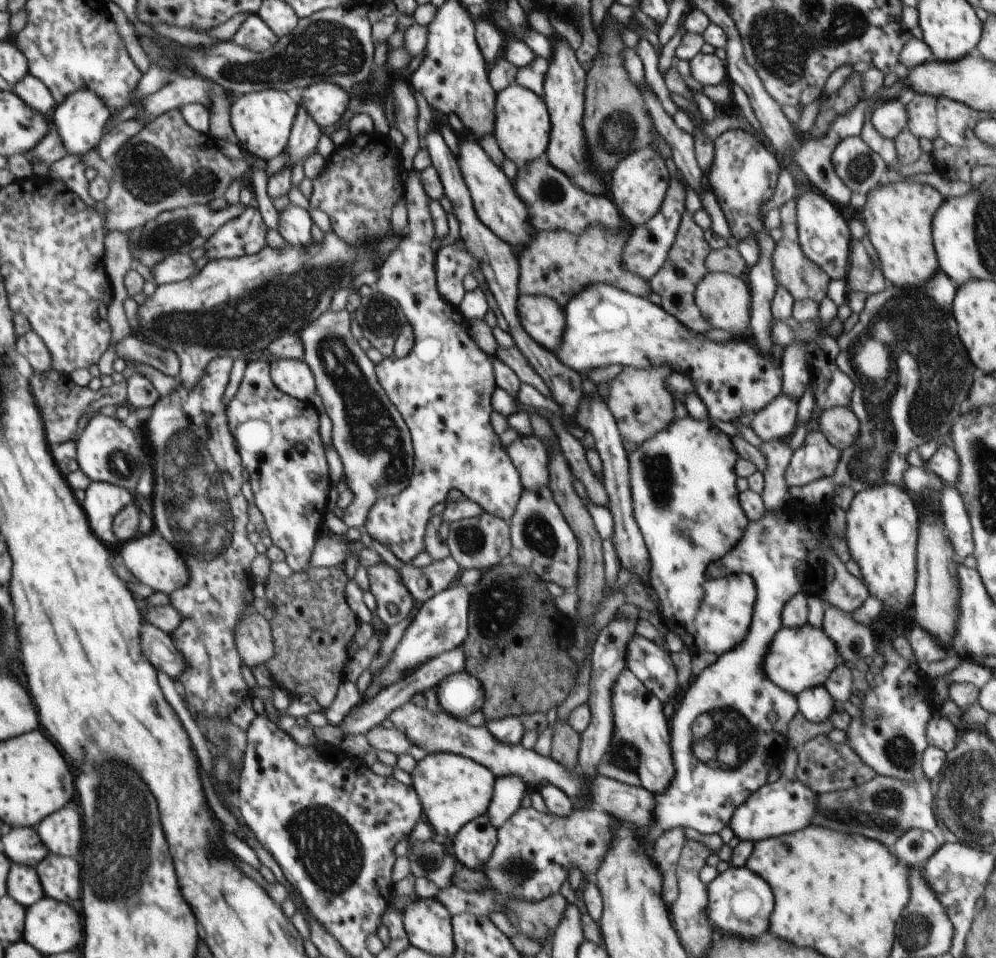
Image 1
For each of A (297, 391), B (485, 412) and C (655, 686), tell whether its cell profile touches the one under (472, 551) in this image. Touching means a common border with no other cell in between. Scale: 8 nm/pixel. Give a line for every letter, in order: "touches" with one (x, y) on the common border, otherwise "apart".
A: apart
B: touches (496, 516)
C: apart

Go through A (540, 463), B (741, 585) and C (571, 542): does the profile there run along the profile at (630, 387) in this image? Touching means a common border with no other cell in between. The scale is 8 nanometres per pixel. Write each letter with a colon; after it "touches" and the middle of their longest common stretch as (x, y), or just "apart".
A: apart
B: touches (656, 432)
C: apart

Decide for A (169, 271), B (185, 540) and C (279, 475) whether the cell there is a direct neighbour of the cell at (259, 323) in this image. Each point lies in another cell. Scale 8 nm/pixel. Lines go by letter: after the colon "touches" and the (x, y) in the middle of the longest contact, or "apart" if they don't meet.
A: touches (177, 281)
B: touches (205, 372)
C: touches (259, 359)

